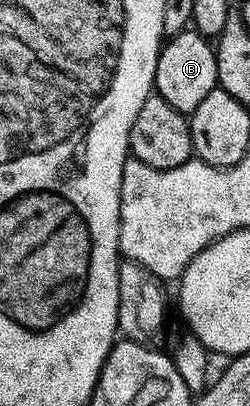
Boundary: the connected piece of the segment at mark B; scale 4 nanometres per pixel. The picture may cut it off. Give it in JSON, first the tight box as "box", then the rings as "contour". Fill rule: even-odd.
{"box":[154,27,219,115],"contour":[[[188,27],[182,33],[169,38],[158,50],[154,89],[157,96],[162,97],[176,111],[187,115],[194,112],[196,107],[208,95],[208,91],[219,88],[218,83],[218,55],[213,44],[210,45],[194,30]]]}

